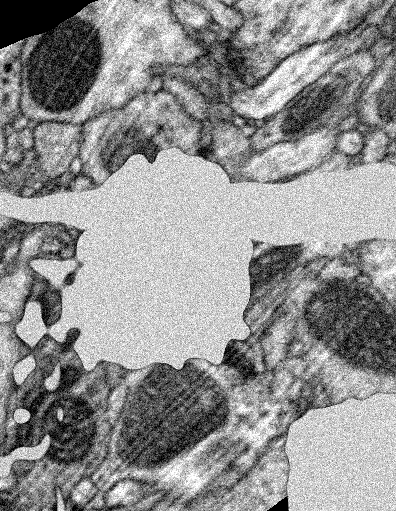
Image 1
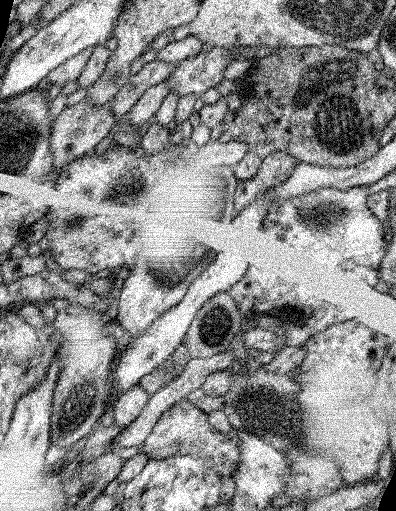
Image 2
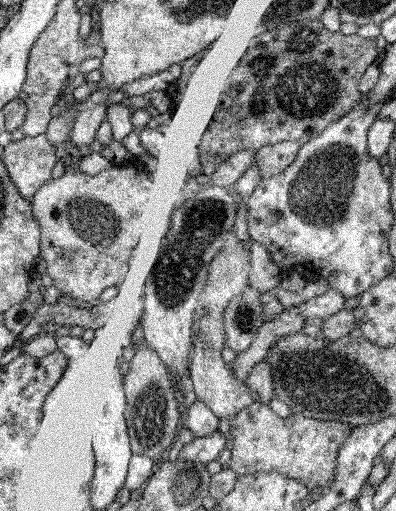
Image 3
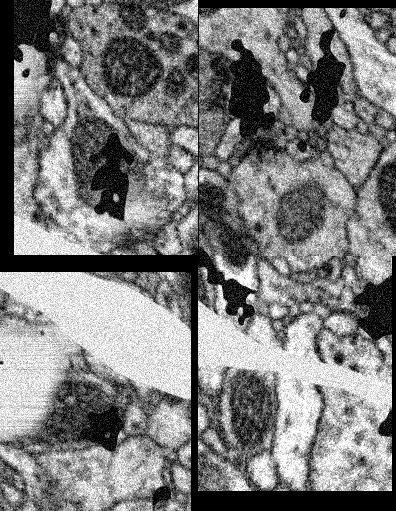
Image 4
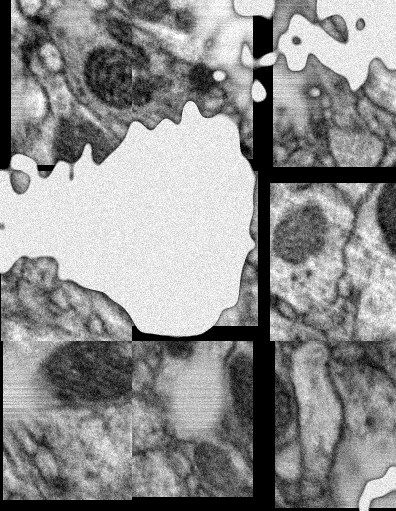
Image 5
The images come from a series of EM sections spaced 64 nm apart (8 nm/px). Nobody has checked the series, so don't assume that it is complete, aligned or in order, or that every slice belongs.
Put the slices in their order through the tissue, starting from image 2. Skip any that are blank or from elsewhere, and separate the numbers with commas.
2, 3, 4, 5, 1

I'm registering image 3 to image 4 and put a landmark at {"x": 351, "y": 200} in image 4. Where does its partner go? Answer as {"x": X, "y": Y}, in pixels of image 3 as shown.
{"x": 36, "y": 206}

